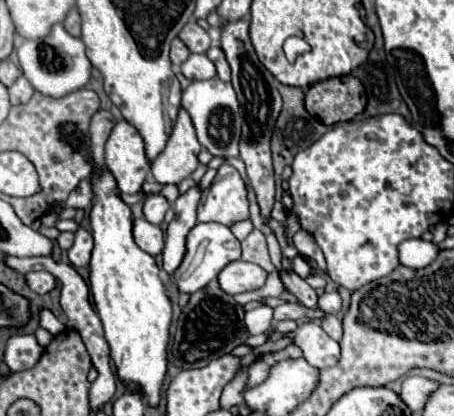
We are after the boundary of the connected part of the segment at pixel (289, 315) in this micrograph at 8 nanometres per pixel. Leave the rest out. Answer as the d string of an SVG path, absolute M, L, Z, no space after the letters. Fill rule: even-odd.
M282 303L274 309L274 321L284 321L284 319L294 319L298 321L300 317L310 317L310 319L320 319L324 317L324 311L312 311L312 309L304 309L304 305L298 303Z

